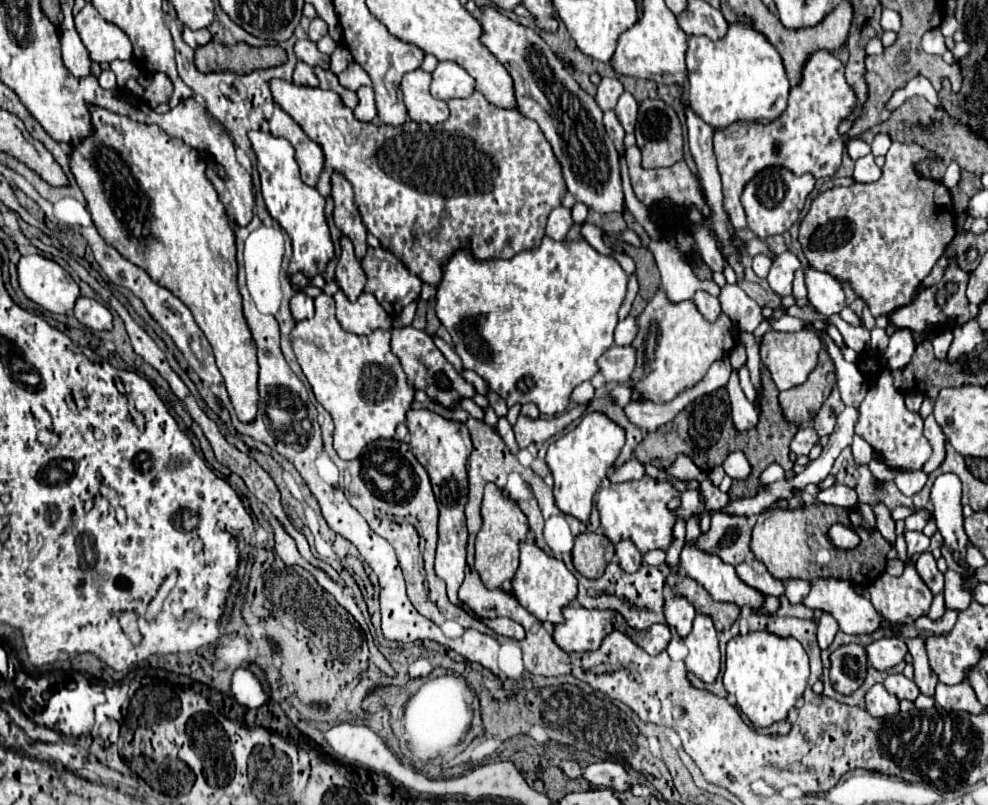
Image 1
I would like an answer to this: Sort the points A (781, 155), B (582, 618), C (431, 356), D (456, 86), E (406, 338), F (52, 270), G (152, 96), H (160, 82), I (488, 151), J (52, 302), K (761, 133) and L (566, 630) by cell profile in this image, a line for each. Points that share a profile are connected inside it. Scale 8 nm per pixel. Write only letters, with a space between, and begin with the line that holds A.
A K
B L
C E
D
F J
G H
I

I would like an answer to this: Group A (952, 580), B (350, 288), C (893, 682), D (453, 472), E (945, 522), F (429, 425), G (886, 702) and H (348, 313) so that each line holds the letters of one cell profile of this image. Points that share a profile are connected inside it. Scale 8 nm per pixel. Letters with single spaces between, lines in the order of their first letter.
A
B
C
D F
E
G
H

